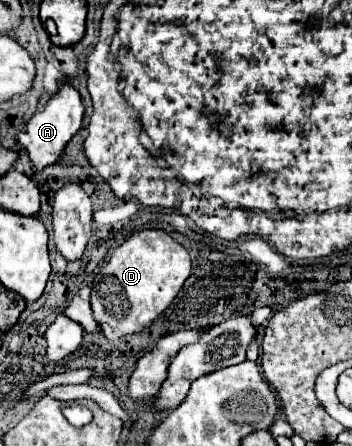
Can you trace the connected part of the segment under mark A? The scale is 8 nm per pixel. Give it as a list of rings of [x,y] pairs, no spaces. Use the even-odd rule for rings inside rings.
[[[65,81],[59,85],[59,91],[43,105],[43,109],[33,113],[33,117],[25,123],[25,129],[19,131],[17,141],[21,147],[27,149],[35,169],[43,169],[59,159],[59,155],[63,153],[69,139],[79,131],[79,127],[83,123],[83,111],[85,109],[83,109],[79,91],[71,83]]]

